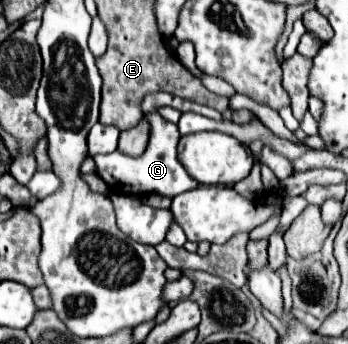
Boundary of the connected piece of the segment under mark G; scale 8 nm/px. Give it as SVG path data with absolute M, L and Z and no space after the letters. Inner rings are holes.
M158 112L144 114L144 118L150 123L150 140L148 140L148 148L142 156L138 158L128 158L124 154L120 154L118 150L106 156L94 156L96 166L98 166L98 176L112 188L116 188L118 192L124 194L162 194L168 198L174 198L182 192L194 190L198 186L198 182L194 182L184 166L178 162L178 154L176 154L176 146L180 140L178 134L178 126L172 122L166 122Z

